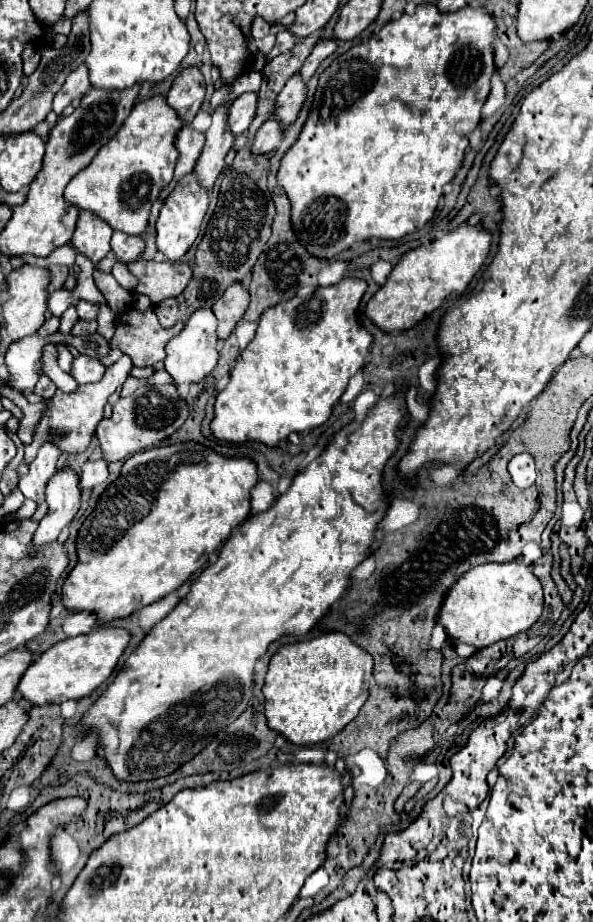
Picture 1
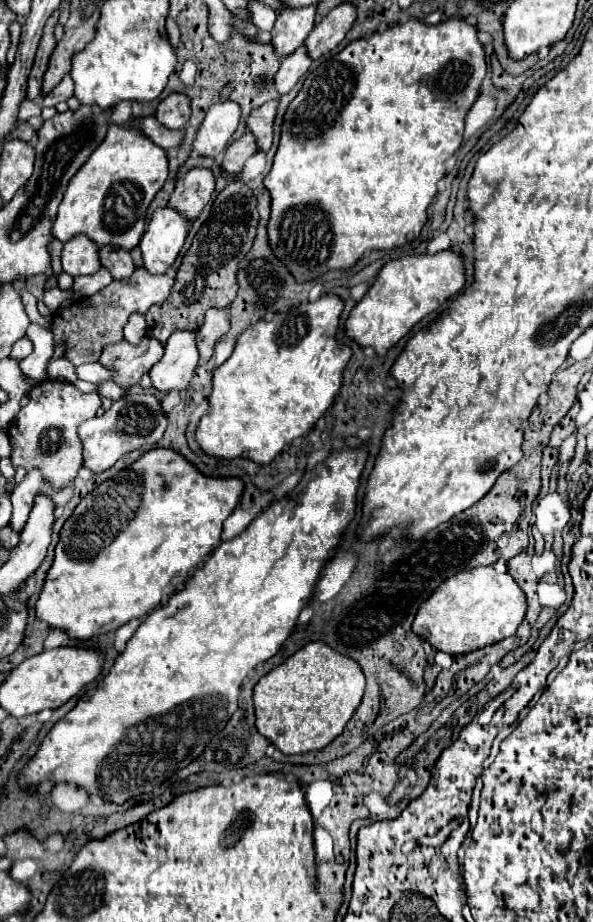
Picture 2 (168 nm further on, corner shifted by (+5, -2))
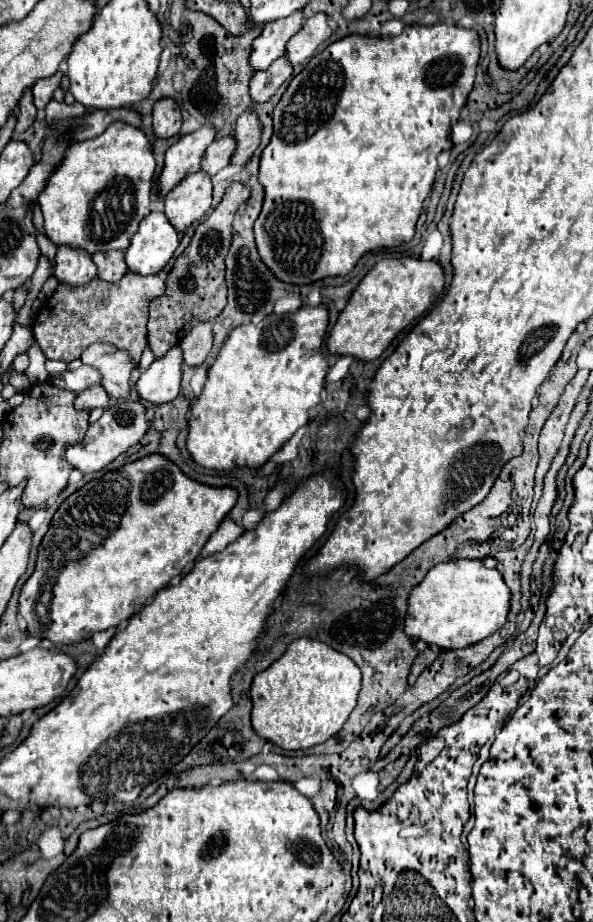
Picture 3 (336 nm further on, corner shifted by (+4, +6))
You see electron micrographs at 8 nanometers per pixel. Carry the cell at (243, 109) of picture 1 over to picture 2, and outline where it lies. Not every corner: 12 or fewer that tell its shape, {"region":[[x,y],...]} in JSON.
{"region":[[233,100],[213,104],[193,148],[201,156],[225,152],[241,120]]}

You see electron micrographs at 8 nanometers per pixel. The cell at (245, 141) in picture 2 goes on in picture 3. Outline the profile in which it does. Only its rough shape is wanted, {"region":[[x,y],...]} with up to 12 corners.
{"region":[[232,136],[216,138],[202,156],[210,176],[230,164]]}

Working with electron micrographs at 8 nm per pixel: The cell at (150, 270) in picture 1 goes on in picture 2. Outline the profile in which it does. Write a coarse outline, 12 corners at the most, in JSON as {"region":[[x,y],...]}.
{"region":[[137,268],[129,280],[53,316],[55,344],[81,366],[123,340],[145,314],[175,280]]}

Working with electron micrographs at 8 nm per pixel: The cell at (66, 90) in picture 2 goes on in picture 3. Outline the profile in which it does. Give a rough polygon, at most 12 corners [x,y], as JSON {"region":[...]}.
{"region":[[62,72],[32,86],[34,106],[42,112],[60,86]]}

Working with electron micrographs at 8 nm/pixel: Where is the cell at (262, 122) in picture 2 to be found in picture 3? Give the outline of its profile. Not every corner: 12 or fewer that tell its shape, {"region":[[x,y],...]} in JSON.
{"region":[[254,112],[236,120],[234,166],[244,166],[260,144],[260,120]]}

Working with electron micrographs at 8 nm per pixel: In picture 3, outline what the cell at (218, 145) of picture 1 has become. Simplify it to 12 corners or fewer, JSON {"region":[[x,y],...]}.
{"region":[[206,172],[184,178],[164,198],[164,214],[184,234],[212,202]]}

